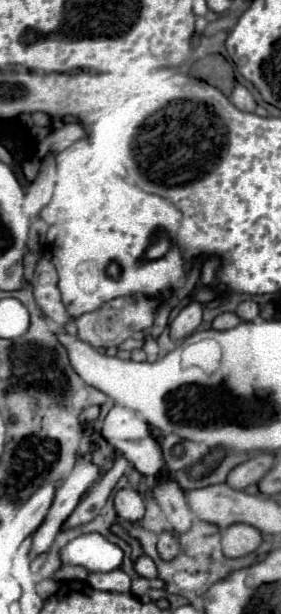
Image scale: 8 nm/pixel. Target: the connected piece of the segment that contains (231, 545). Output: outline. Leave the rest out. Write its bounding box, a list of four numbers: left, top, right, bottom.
[221,523,261,557]

